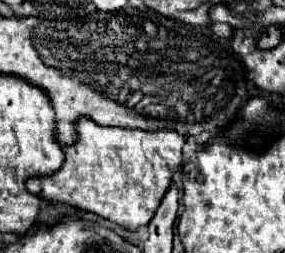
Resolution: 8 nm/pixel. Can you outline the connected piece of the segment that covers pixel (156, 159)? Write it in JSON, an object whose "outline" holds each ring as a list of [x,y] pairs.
{"outline":[[[87,117],[75,121],[77,139],[73,145],[65,147],[65,163],[59,171],[45,177],[29,177],[27,189],[49,201],[61,201],[75,205],[85,211],[93,211],[125,229],[137,229],[147,225],[155,215],[159,201],[163,199],[171,179],[181,171],[183,155],[181,147],[185,137],[177,131],[143,131],[143,129],[125,129],[125,127],[101,127]]]}

